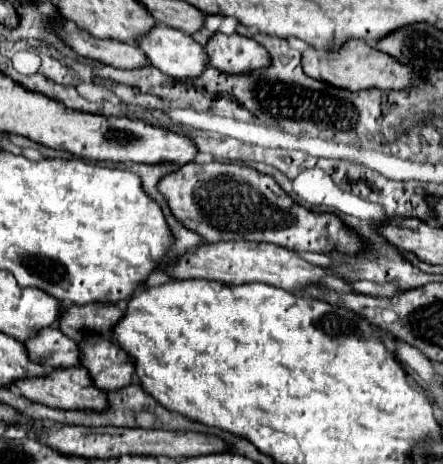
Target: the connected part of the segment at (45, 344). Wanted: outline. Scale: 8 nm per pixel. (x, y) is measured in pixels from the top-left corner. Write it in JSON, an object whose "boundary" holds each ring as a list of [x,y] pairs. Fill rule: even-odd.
{"boundary":[[[56,326],[44,328],[34,340],[26,342],[28,354],[44,368],[72,368],[80,366],[80,348],[74,340],[62,334]]]}

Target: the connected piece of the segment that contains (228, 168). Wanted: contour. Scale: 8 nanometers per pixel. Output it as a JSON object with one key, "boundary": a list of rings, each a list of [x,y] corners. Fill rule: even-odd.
{"boundary":[[[190,162],[164,176],[158,190],[168,198],[172,214],[186,228],[198,232],[212,244],[222,240],[254,240],[270,242],[294,252],[320,254],[330,252],[330,248],[342,248],[342,252],[358,252],[358,248],[366,248],[364,240],[336,214],[316,214],[296,204],[272,176],[264,176],[248,166],[228,162]]]}

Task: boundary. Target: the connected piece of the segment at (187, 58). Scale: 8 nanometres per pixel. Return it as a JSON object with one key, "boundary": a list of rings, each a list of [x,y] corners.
{"boundary":[[[154,26],[152,32],[148,32],[146,36],[142,36],[136,44],[146,56],[148,56],[148,62],[152,66],[156,66],[160,72],[176,78],[176,80],[192,80],[192,78],[198,78],[206,66],[208,66],[208,54],[206,50],[192,38],[192,36],[186,36],[174,28],[166,28],[166,26]]]}

